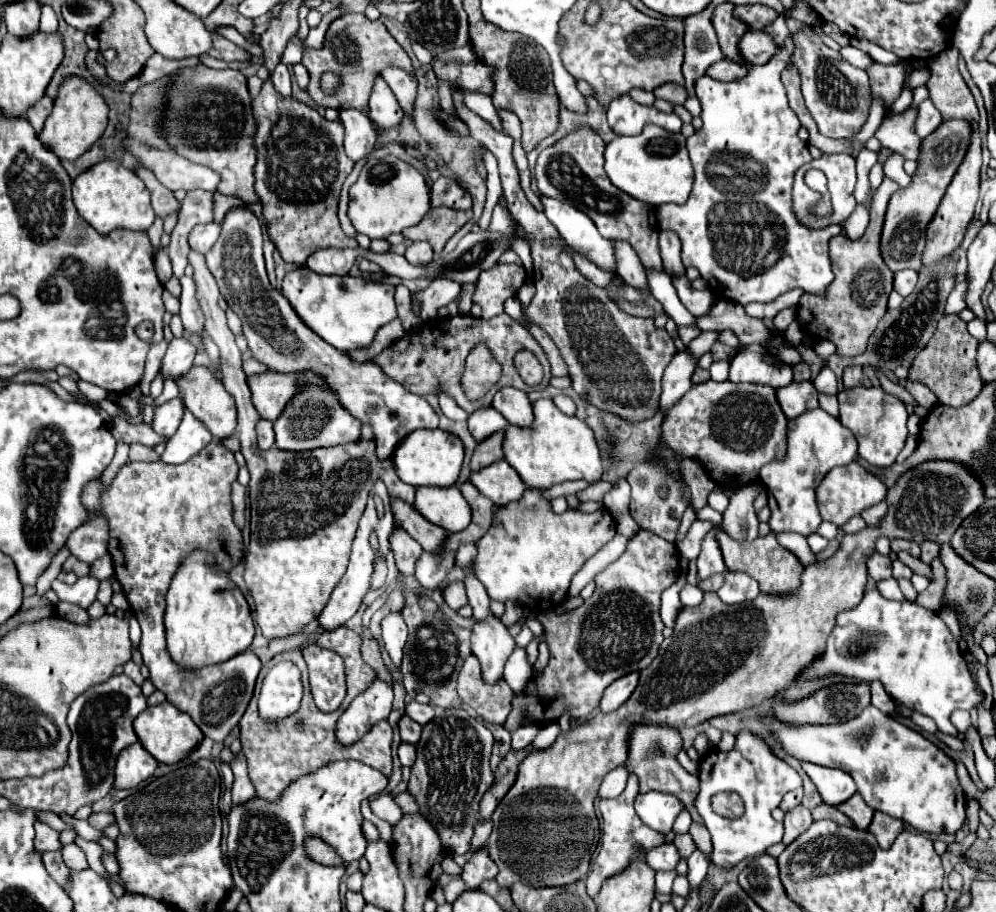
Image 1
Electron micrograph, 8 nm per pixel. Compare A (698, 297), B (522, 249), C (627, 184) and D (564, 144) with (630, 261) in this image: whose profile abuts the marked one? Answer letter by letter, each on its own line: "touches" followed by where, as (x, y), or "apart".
A: apart
B: apart
C: apart
D: touches (634, 251)

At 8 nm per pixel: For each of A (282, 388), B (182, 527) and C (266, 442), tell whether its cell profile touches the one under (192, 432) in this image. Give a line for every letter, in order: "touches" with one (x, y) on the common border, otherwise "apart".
A: apart
B: touches (186, 460)
C: apart

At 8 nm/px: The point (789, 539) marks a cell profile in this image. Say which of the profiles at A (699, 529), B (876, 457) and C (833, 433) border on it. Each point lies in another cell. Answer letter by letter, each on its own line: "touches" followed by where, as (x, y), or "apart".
A: apart
B: apart
C: touches (793, 532)

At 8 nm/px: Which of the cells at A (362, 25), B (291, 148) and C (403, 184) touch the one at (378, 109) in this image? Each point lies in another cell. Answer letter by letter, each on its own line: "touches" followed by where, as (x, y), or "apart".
A: touches (370, 94)
B: apart
C: apart

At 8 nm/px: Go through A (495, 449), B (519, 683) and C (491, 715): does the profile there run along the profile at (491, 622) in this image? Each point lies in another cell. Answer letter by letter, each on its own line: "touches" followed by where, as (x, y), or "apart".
A: apart
B: touches (506, 660)
C: touches (481, 671)

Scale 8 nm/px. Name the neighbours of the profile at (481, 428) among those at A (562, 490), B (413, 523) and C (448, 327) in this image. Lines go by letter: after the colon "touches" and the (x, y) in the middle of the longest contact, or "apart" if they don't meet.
A: apart
B: apart
C: touches (479, 407)

